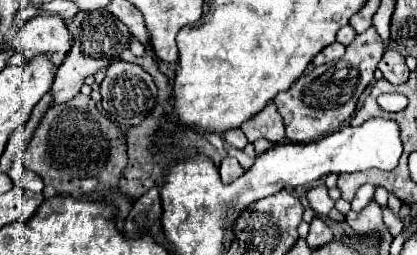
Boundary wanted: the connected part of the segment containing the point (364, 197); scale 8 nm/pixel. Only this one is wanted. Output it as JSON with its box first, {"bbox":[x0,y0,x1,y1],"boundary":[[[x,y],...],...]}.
{"bbox":[351,186,375,212],"boundary":[[[363,186],[361,190],[357,190],[355,200],[351,202],[351,210],[361,212],[373,198],[375,198],[375,188],[373,188],[373,186]]]}

